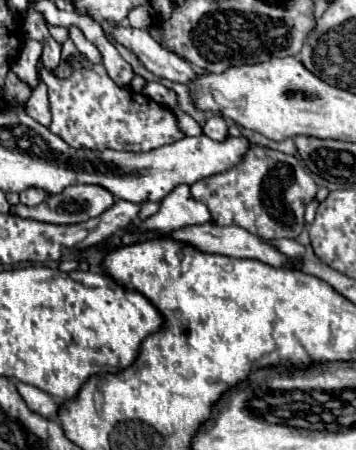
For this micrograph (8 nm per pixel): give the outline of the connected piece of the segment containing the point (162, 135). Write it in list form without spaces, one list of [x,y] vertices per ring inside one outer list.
[[[78,67],[72,71],[70,77],[58,79],[54,75],[48,75],[44,71],[44,81],[48,85],[48,99],[50,99],[50,113],[52,113],[52,123],[50,131],[60,135],[70,147],[86,147],[94,151],[104,151],[104,149],[126,149],[126,151],[152,151],[156,147],[162,147],[166,143],[174,143],[176,139],[184,137],[180,129],[176,127],[176,115],[172,109],[158,105],[156,101],[136,93],[128,91],[124,87],[118,87],[104,71],[96,71],[94,67]]]

